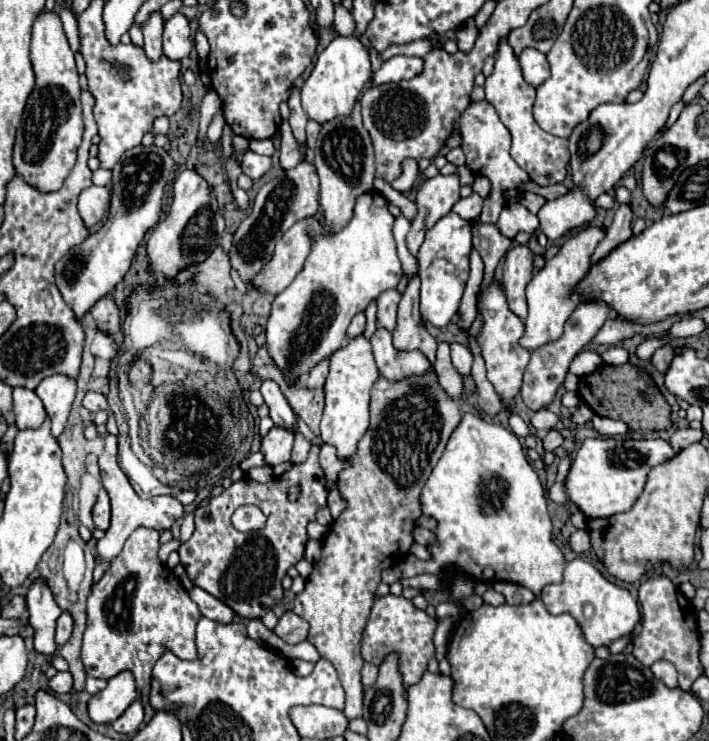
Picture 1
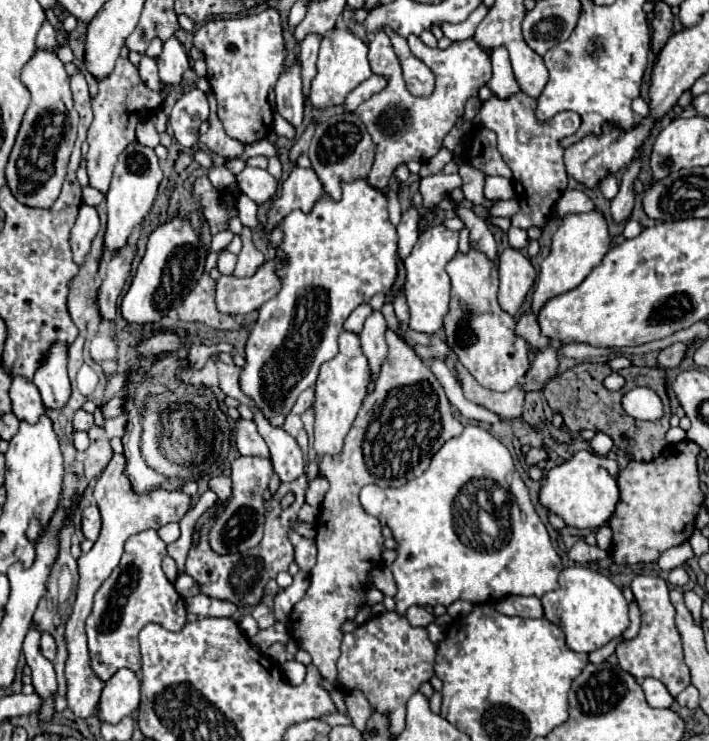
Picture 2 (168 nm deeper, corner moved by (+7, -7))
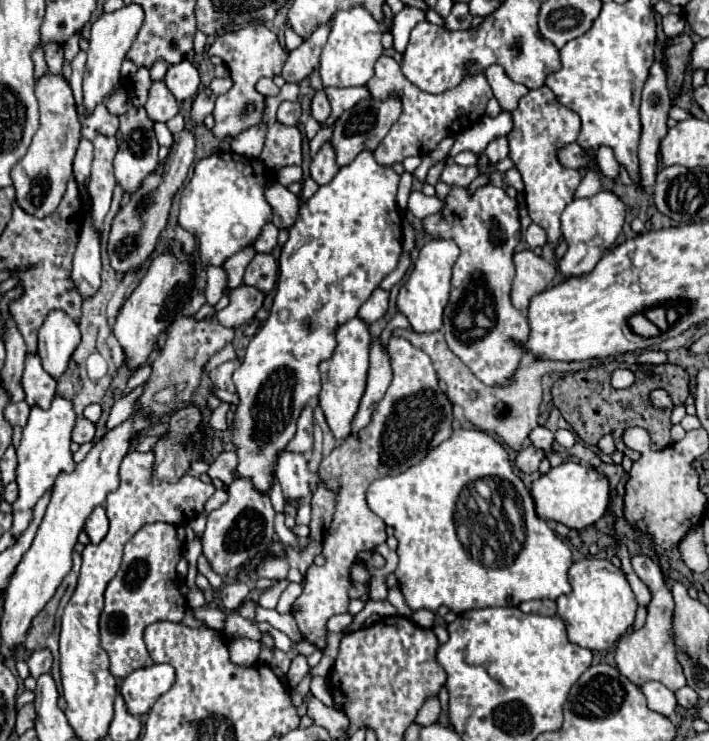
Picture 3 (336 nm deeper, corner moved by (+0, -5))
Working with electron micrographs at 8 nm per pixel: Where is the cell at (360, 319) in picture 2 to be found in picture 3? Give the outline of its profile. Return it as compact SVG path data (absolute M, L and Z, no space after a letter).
M378 287L378 289L374 289L374 293L370 295L370 299L360 307L358 317L364 319L364 321L370 325L370 323L378 321L378 319L386 313L386 309L388 309L388 291L384 291L384 289Z

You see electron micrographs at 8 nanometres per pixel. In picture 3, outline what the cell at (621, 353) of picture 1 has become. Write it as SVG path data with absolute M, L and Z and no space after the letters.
M644 351L638 357L638 363L652 363L652 365L660 365L660 363L668 363L668 357L664 351Z

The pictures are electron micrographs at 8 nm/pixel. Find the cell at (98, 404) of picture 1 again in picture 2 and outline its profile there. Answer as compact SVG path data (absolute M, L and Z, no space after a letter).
M79 409L73 417L73 427L75 427L75 431L89 431L93 427L93 413Z

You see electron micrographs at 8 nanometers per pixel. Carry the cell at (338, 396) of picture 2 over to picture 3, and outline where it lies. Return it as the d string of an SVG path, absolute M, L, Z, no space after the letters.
M352 317L344 325L336 329L336 349L334 355L322 361L320 375L322 375L322 391L318 395L320 407L326 415L326 421L334 433L334 437L346 439L350 435L350 423L354 413L358 411L360 399L366 389L366 373L368 373L368 351L370 351L370 331L368 325L360 317Z

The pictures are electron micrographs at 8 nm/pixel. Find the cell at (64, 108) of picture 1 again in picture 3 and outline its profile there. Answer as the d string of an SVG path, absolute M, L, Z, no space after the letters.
M46 75L36 81L36 97L40 103L40 129L34 135L28 153L14 165L12 181L18 205L36 217L48 217L58 207L66 183L72 177L72 159L80 141L80 117L72 97L72 89L62 75Z

